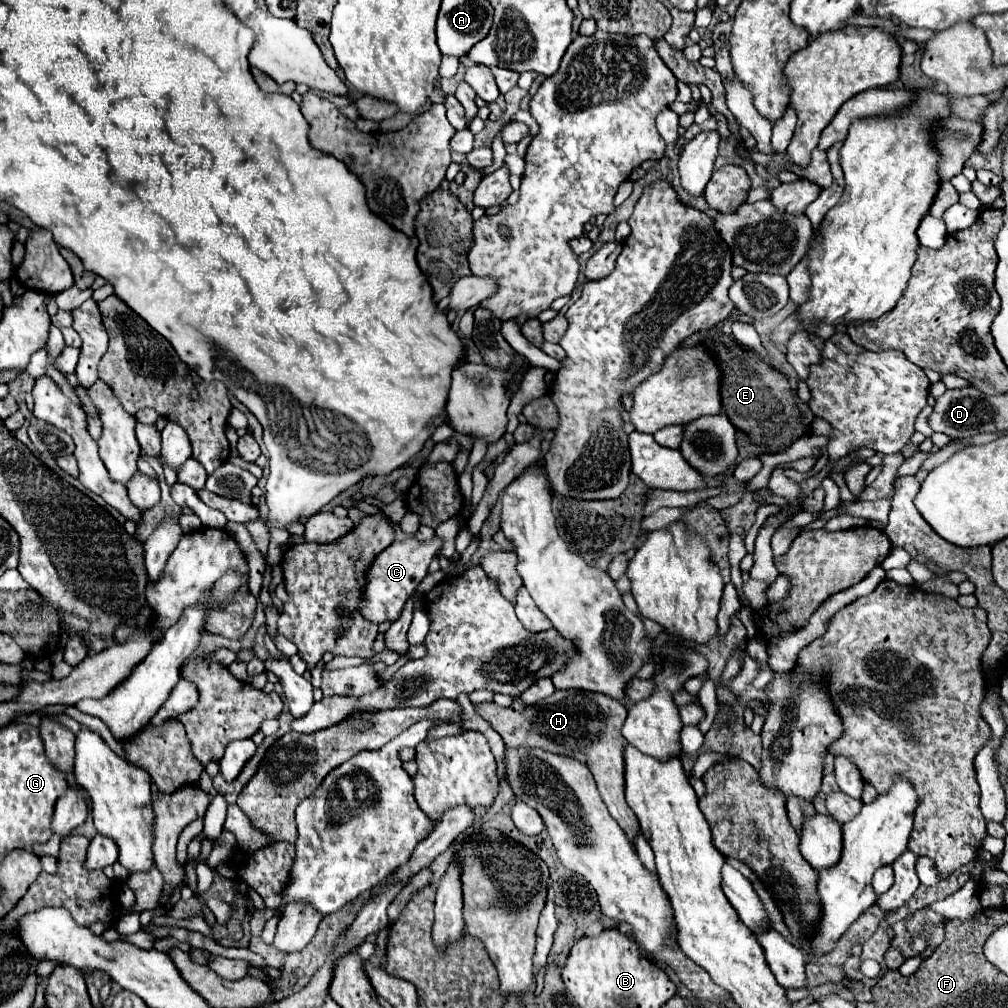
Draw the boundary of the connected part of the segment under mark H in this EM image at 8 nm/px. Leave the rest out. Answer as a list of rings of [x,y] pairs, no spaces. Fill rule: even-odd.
[[[556,690],[552,696],[542,700],[538,706],[524,706],[520,698],[512,702],[508,708],[500,708],[494,702],[486,702],[476,706],[478,714],[486,718],[494,730],[500,732],[504,742],[510,748],[542,748],[546,752],[564,754],[570,758],[576,758],[578,762],[586,764],[596,780],[596,786],[602,794],[602,800],[606,802],[610,814],[618,820],[618,824],[624,828],[626,836],[632,840],[638,832],[638,820],[630,806],[624,800],[624,738],[622,738],[622,724],[626,720],[626,706],[610,698],[606,694],[588,692],[588,690]],[[576,736],[598,736],[590,738],[586,744],[576,742]]]

